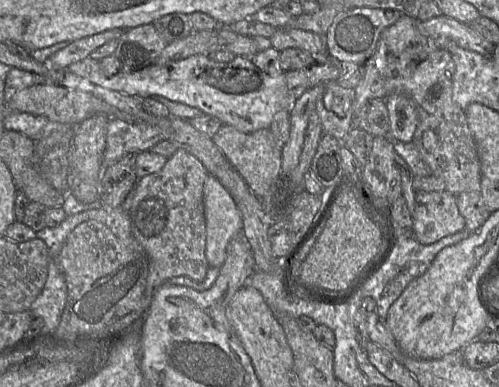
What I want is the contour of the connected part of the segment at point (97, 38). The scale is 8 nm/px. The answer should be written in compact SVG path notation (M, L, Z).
M111 29L70 42L65 48L50 56L43 64L52 69L64 69L72 63L90 56L96 49L112 39L119 39L125 30Z

